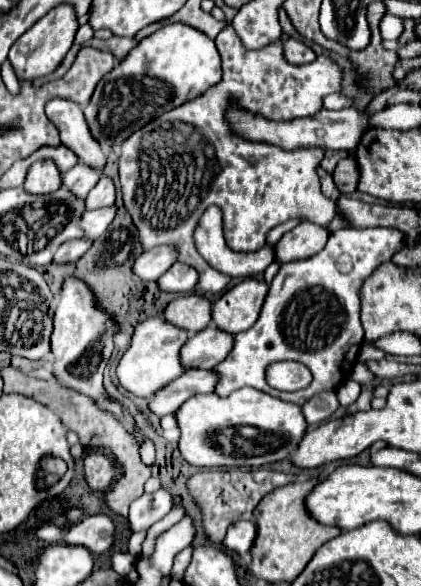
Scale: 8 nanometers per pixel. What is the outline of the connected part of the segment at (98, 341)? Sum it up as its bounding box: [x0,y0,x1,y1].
[50,279,144,447]

